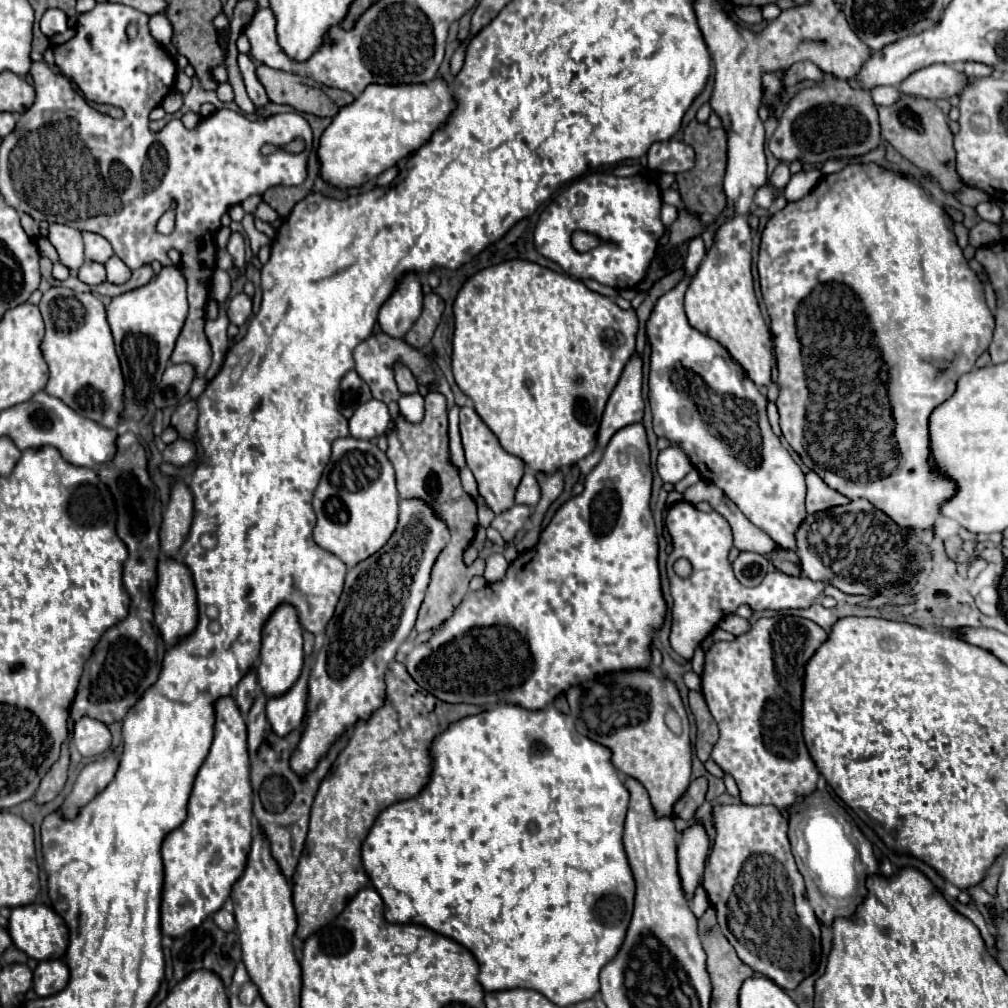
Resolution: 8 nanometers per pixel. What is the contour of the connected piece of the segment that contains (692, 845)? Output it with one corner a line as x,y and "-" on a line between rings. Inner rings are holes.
693,825
683,831
679,839
677,859
679,859
679,877
687,901
693,899
695,889
701,885
705,857
709,853
709,837
701,825

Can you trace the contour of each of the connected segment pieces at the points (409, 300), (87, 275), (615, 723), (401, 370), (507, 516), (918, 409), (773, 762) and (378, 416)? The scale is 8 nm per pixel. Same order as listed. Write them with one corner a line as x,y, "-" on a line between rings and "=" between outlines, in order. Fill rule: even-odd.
413,273
405,275
397,291
383,303
379,311
377,323
381,331
389,337
401,339
421,315
421,301
423,301
423,293
421,293
419,277
=
85,261
79,269
79,279
91,287
99,285
105,281
105,267
101,263
93,263
93,261
=
653,669
609,671
573,685
567,691
567,703
571,717
575,717
577,731
609,747
615,769
645,785
657,815
671,815
675,801
685,793
691,781
689,721
677,683
-
669,707
681,717
681,735
675,735
665,723
=
397,365
395,367
395,379
397,379
397,387
401,393
417,393
417,381
413,379
411,371
405,365
=
513,505
509,511
493,517
491,527
495,527
507,541
511,541
515,533
523,529
529,515
531,515
531,509
527,505
=
877,163
869,165
849,165
839,173
827,175
809,195
795,203
787,203
785,209
777,211
763,235
761,235
761,249
759,249
759,281
761,293
767,305
767,313
771,317
771,331
775,337
775,357
777,357
777,371
779,371
779,397
775,401
779,409
779,423
783,437
793,447
795,453
803,459
803,463
815,471
831,489
839,491
849,499
869,499
877,509
885,511
891,519
895,519
901,527
915,527
919,531
933,527
935,517
939,515
941,503
955,495
955,483
933,469
929,463
929,415
931,411
949,399
955,393
957,379
963,373
969,373
975,365
975,359
987,351
993,339
993,313
985,303
983,285
973,269
969,269
967,259
963,257
955,235
953,235
953,221
943,211
943,207
935,205
923,191
923,187
911,183
909,179
897,177
893,171
885,171
-
799,319
811,321
809,325
799,325
-
877,353
883,365
877,365
-
879,393
887,395
889,403
869,403
869,399
879,397
-
895,405
903,405
903,413
909,413
911,423
895,423
=
793,615
763,617
753,623
749,633
737,637
735,641
713,643
705,655
705,671
701,677
703,695
721,731
711,759
723,771
733,775
745,805
775,805
785,811
789,805
809,795
817,785
819,771
803,741
801,695
805,665
825,641
827,631
809,619
=
371,399
357,407
349,419
349,433
355,439
375,439
385,433
389,425
389,409
385,403

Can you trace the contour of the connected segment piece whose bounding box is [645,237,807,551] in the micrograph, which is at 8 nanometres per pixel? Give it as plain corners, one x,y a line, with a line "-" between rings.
701,237
691,239
689,253
685,259
685,277
671,291
661,295
647,319
647,339
651,345
649,357
649,405
653,415
653,429
671,441
679,441
685,455
691,459
693,467
699,471
703,479
713,481
729,499
737,503
743,515
763,529
773,541
777,541
783,549
797,551
795,531
805,519
805,475
801,467
793,461
793,457
783,449
779,437
773,435
771,425
767,421
767,399
759,393
757,385
747,377
743,367
729,355
729,351
715,339
699,333
687,321
683,309
683,295
697,273
701,261
705,257
705,243

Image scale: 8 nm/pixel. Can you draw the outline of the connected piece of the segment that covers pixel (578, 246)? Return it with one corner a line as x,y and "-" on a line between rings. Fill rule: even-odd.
575,231
572,234
571,241
574,249
578,250
579,252
591,250
595,248
597,244
601,244
601,240
598,237
583,231

